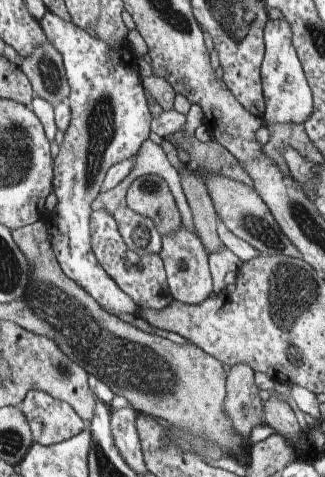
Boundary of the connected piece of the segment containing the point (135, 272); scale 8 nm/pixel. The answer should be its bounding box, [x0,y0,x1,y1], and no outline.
[90,210,173,314]

